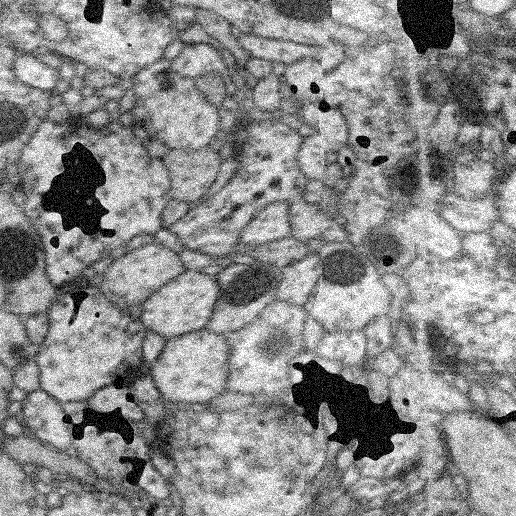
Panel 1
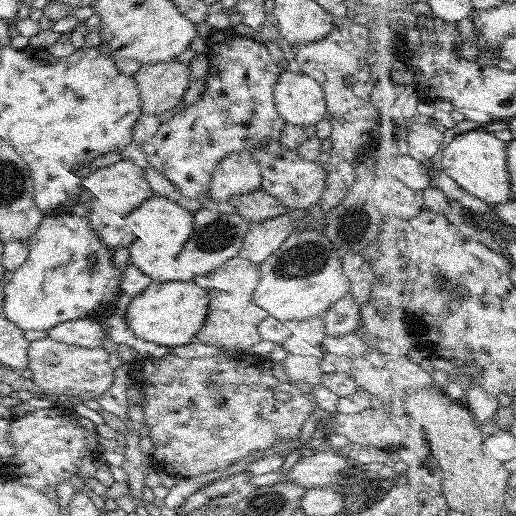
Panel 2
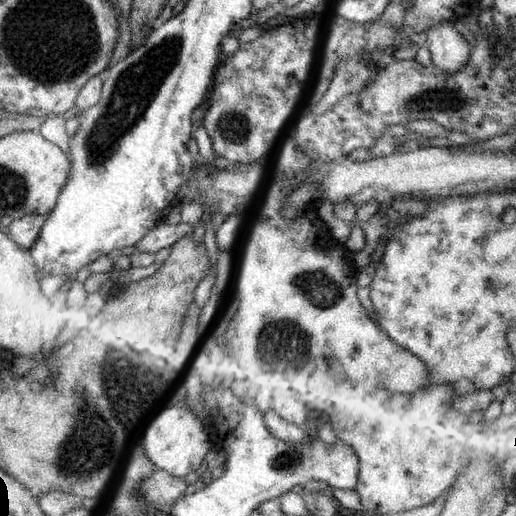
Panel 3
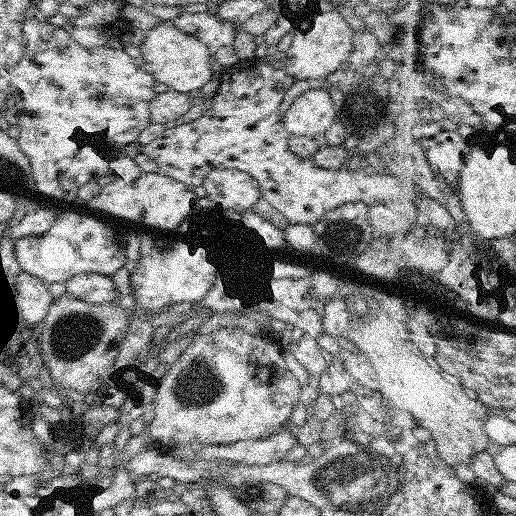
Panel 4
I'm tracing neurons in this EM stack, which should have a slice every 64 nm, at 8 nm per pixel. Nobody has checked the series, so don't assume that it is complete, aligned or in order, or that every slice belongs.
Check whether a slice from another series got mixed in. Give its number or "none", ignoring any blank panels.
3

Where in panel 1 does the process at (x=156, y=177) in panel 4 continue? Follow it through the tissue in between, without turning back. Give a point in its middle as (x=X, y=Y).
(x=184, y=305)

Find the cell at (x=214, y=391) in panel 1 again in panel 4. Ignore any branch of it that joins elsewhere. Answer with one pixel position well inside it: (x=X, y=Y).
(x=176, y=262)

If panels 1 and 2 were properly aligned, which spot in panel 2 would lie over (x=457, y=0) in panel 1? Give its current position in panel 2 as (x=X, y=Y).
(x=421, y=0)

